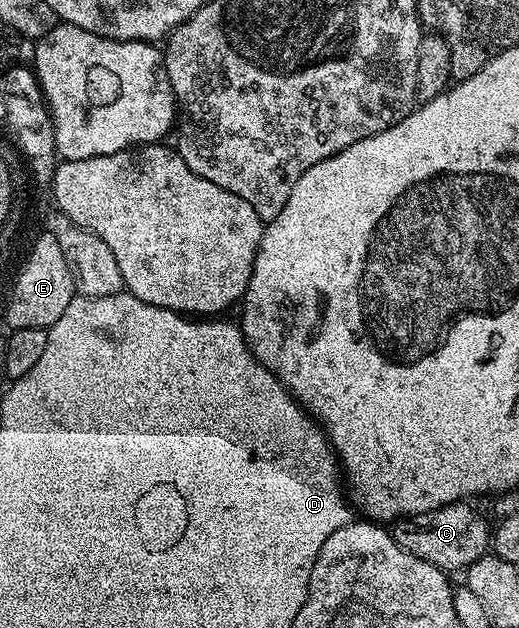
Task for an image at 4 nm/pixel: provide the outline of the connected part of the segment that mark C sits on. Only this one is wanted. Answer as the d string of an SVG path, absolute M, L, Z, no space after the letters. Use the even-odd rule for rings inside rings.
M469 503L444 505L430 513L420 513L404 518L392 526L393 538L411 555L435 567L464 571L471 563L486 556L491 549L491 525L481 513L476 513Z

